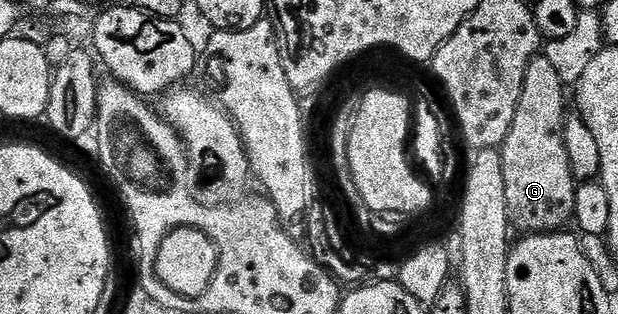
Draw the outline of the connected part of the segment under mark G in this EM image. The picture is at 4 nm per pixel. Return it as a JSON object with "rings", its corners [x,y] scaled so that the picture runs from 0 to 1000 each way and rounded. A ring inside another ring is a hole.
{"rings":[[[880,175],[858,191],[848,239],[833,373],[809,465],[816,532],[816,621],[827,720],[845,748],[901,742],[929,697],[932,580],[913,468],[913,404],[919,382],[916,322],[909,312],[913,268],[906,239]]]}

